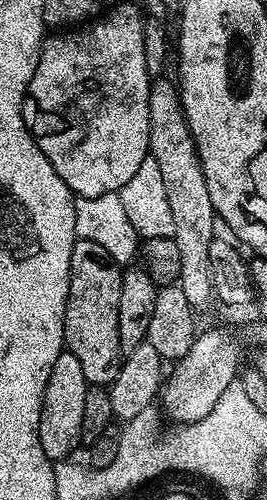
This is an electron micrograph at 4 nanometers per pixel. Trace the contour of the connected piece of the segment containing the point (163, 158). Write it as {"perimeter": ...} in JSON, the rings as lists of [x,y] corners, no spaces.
{"perimeter":[[[158,78],[151,83],[148,94],[148,138],[150,139],[149,159],[160,166],[160,175],[164,181],[164,191],[168,197],[168,207],[172,210],[173,238],[176,247],[180,249],[180,278],[178,283],[182,285],[184,295],[188,302],[196,310],[206,308],[210,303],[215,303],[216,297],[212,286],[212,272],[208,266],[208,246],[212,246],[216,235],[216,213],[212,206],[212,197],[208,194],[208,182],[204,178],[202,163],[198,161],[198,151],[194,145],[194,139],[190,133],[190,127],[186,121],[186,115],[182,109],[179,89],[173,79],[164,80]]]}

